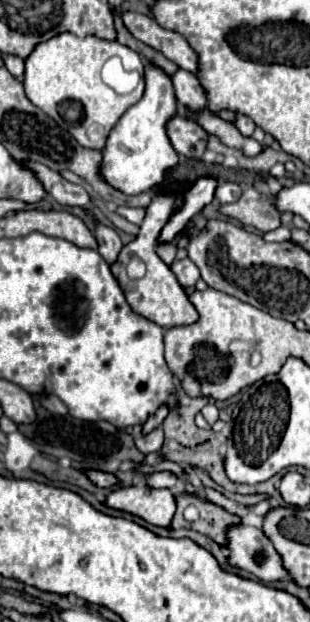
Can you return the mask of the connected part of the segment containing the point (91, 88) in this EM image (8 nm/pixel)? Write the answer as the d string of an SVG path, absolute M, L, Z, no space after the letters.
M69 32L39 44L25 60L27 98L65 128L83 148L103 150L113 124L117 124L117 120L143 96L143 86L137 86L137 90L127 96L119 96L101 82L101 68L111 56L119 56L127 70L143 72L145 64L139 52L119 42L107 42L95 36L79 38Z

